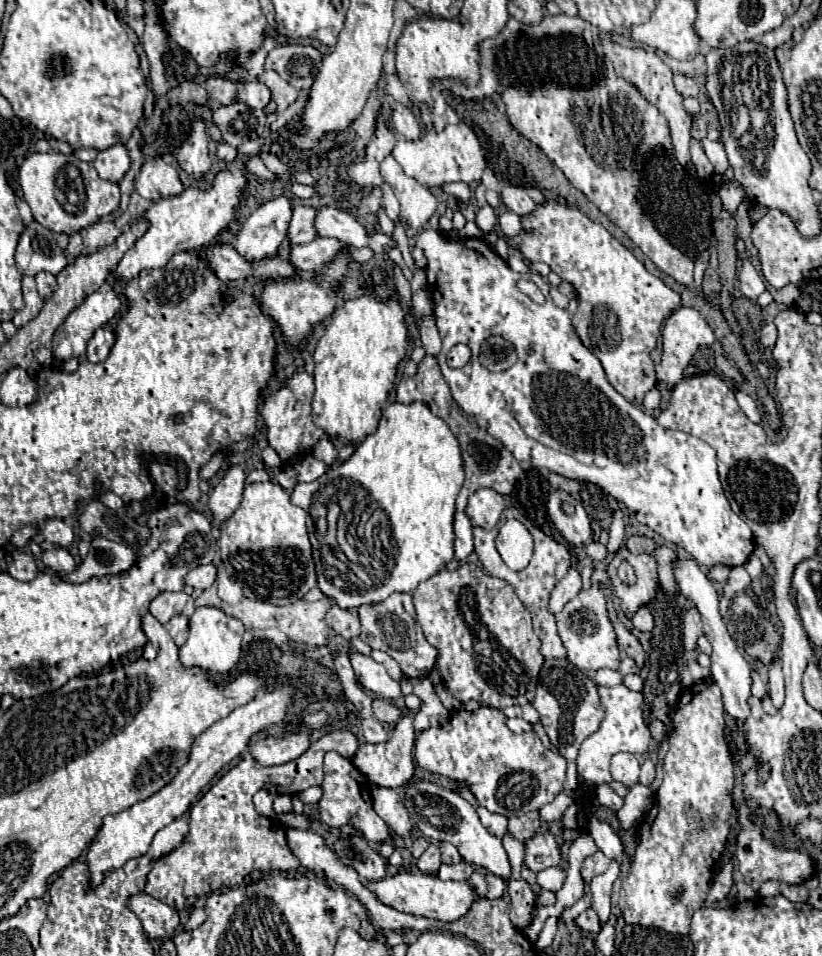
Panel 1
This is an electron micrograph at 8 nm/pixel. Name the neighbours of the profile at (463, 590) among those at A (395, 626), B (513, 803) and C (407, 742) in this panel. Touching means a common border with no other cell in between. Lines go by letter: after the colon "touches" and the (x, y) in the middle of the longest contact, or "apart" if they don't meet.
A: touches (422, 630)
B: touches (493, 707)
C: apart

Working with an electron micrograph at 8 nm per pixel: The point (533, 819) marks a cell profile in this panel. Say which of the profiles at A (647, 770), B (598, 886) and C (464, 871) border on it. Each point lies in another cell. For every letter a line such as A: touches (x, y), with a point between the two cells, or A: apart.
A: apart
B: apart
C: apart

